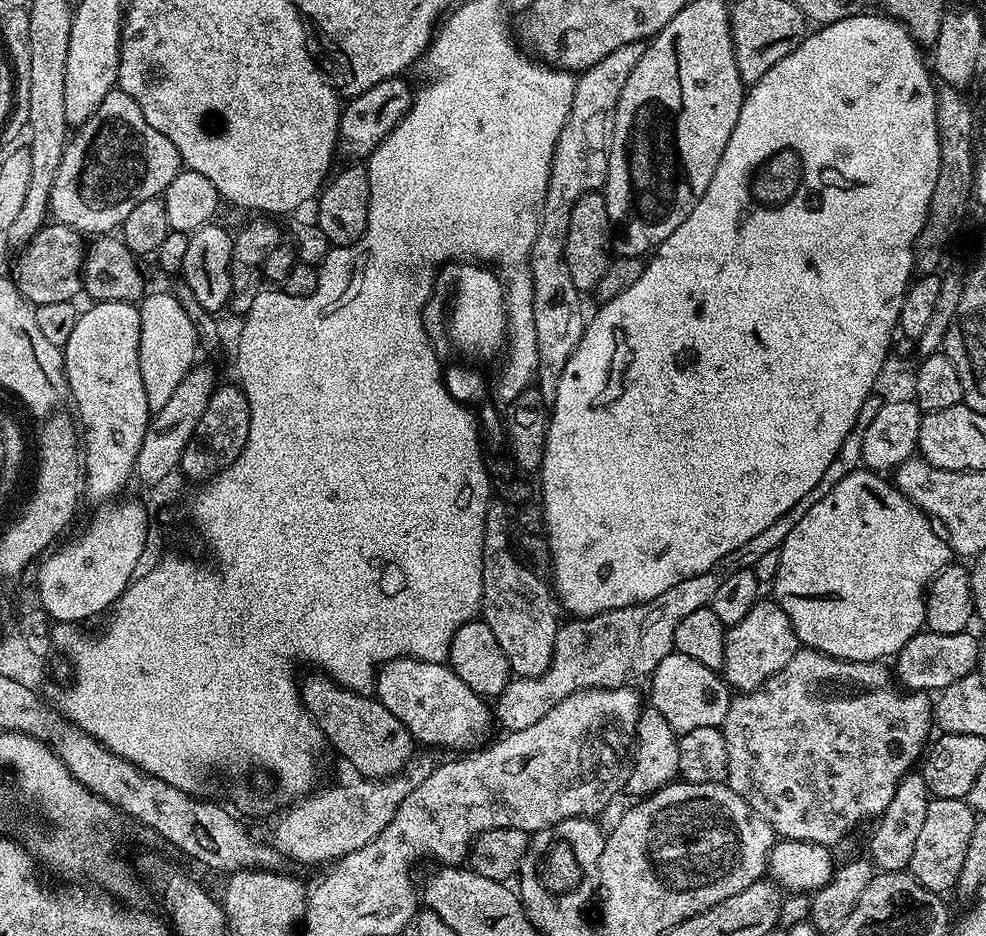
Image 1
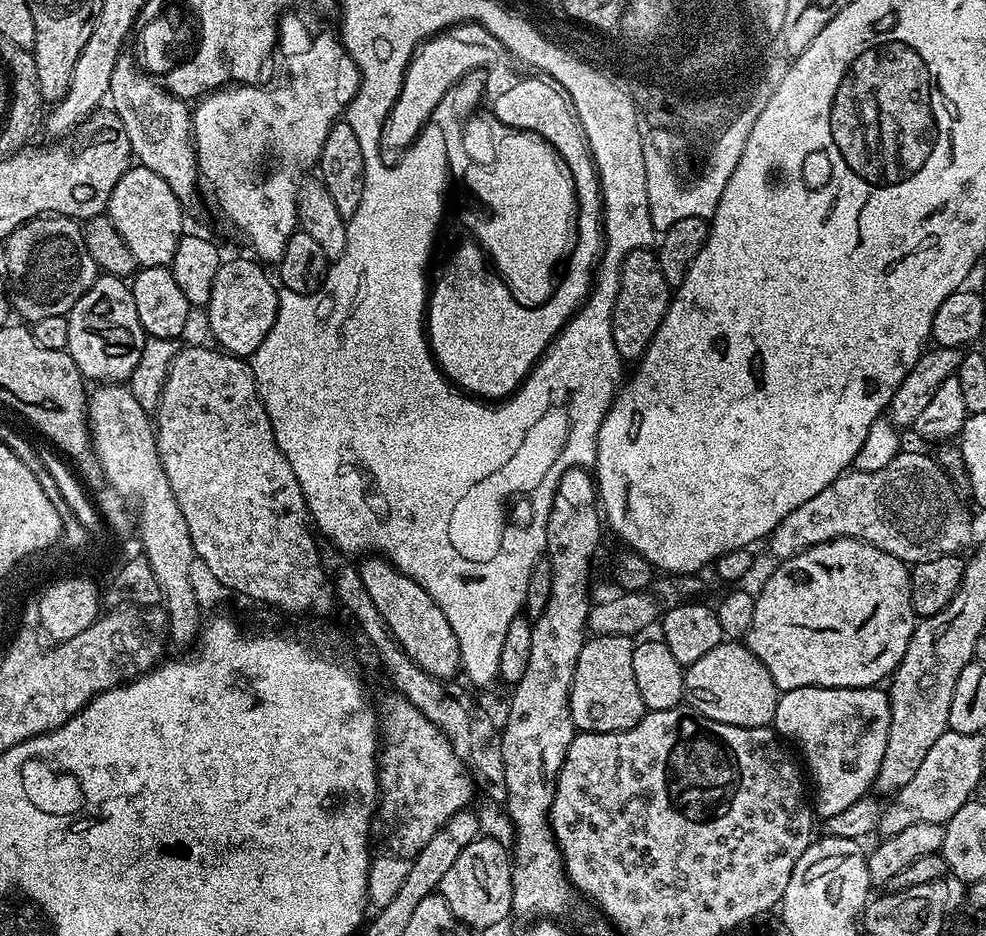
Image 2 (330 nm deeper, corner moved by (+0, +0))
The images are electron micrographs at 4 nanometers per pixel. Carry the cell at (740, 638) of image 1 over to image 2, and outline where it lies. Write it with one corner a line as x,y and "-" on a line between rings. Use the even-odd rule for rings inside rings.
722,642
698,662
684,669
684,700
693,712
701,712
714,722
726,722
743,728
767,728
776,718
778,690
770,670
743,642

